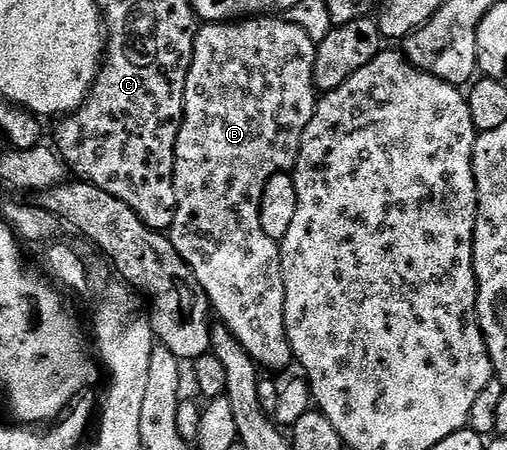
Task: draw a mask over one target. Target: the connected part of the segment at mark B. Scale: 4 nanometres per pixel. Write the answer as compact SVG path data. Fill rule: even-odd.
M249 16L244 20L230 20L228 22L211 22L202 25L197 31L195 36L195 44L193 45L193 59L191 60L191 68L187 72L187 84L185 85L185 111L183 112L183 120L179 128L179 136L175 144L175 160L173 161L173 187L175 188L175 216L173 217L173 225L167 231L168 238L173 242L176 252L183 258L189 266L190 272L194 276L196 285L199 287L200 293L207 299L212 313L217 314L219 317L220 325L226 326L230 332L239 340L239 344L243 344L243 348L250 354L258 367L269 370L285 370L294 361L293 349L287 340L287 332L285 331L285 293L283 292L283 276L281 275L281 247L275 240L271 240L263 232L263 224L259 220L259 208L263 200L263 188L267 184L267 180L273 174L284 174L292 171L293 167L297 164L297 157L299 156L299 148L301 147L301 137L307 128L307 124L311 120L311 116L317 111L317 104L319 101L319 91L313 84L313 69L315 68L315 56L317 55L317 43L311 40L311 36L307 36L307 32L303 32L303 28L299 28L295 24L291 24L284 17L281 16Z

